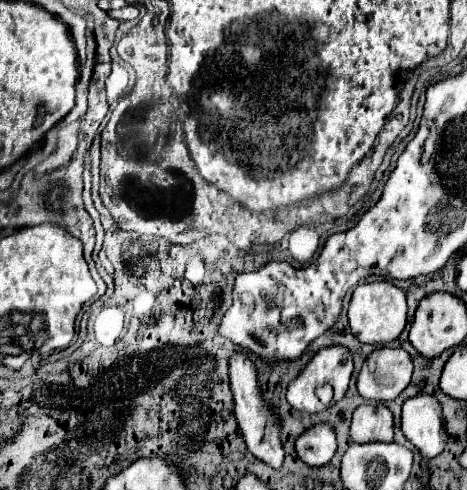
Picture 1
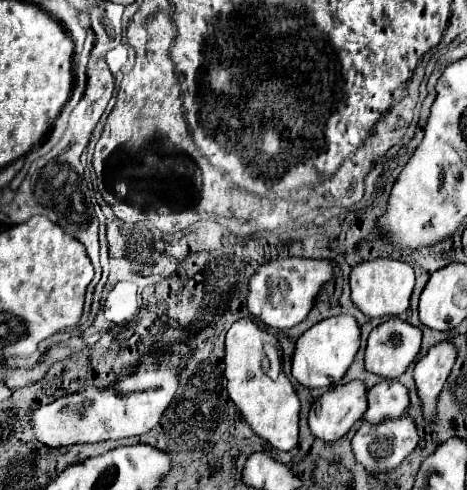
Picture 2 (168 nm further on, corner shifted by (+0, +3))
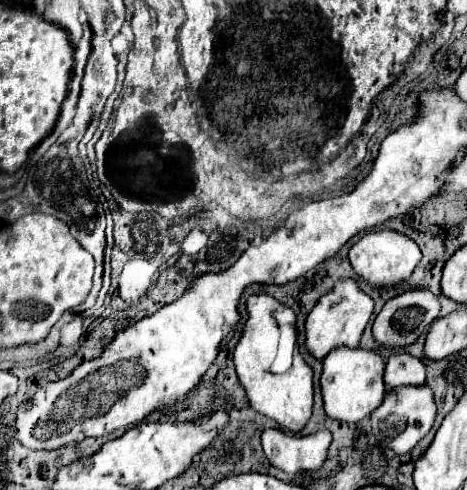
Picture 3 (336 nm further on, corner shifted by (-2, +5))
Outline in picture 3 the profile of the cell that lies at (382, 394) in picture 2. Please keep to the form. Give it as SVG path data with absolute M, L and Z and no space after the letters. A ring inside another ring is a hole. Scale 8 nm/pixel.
M397 353L387 359L385 369L385 387L395 389L401 385L421 385L425 383L425 363L421 357L411 353Z

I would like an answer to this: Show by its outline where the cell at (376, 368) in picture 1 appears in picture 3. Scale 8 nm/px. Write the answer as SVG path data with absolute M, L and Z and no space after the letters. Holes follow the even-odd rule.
M407 289L401 295L395 295L385 301L383 309L375 317L373 335L385 347L405 347L419 337L419 329L427 329L441 311L441 297L429 289Z

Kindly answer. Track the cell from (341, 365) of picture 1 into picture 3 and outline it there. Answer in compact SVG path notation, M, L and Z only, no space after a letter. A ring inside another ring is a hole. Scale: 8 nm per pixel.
M339 279L331 291L321 295L319 303L311 309L305 321L305 337L307 337L307 349L317 357L323 359L331 349L337 347L357 347L361 333L373 313L373 299L367 295L355 279Z

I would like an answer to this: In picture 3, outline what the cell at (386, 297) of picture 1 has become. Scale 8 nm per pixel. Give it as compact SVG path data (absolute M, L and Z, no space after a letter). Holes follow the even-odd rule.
M381 229L381 231L373 231L373 233L367 233L365 237L361 237L349 249L349 259L359 277L367 279L369 283L373 283L377 287L385 287L385 285L397 285L397 283L409 281L409 277L417 265L417 259L421 259L421 251L409 235L399 233L395 229Z

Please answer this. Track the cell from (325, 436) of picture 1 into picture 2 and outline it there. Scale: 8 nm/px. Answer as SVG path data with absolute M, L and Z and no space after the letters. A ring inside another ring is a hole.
M361 381L327 389L309 411L309 429L313 437L323 443L339 441L353 423L363 417L365 405L365 383Z

